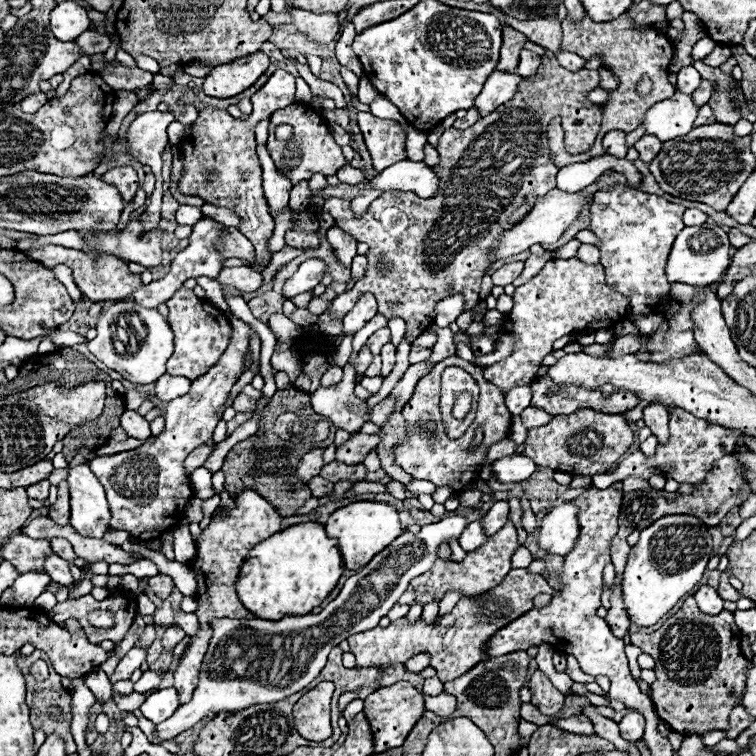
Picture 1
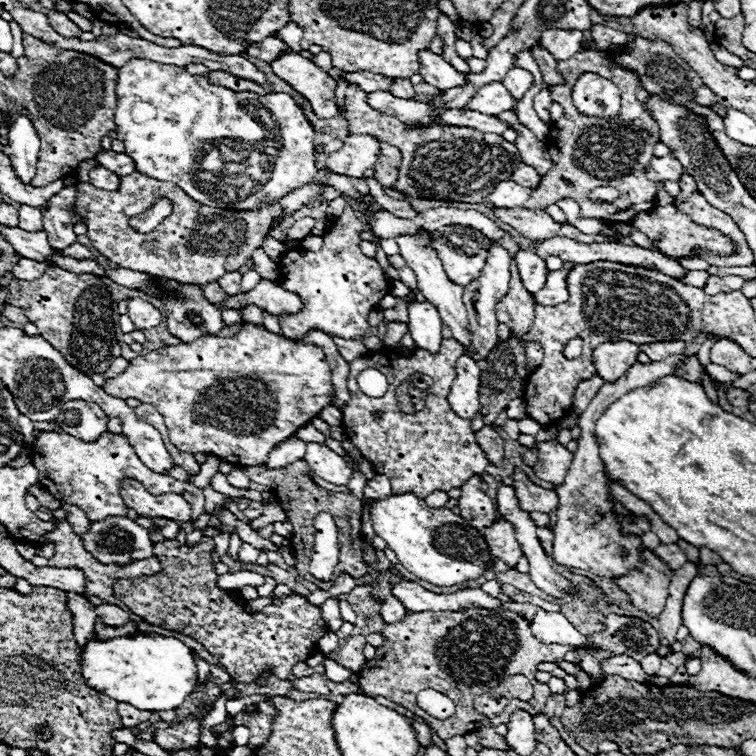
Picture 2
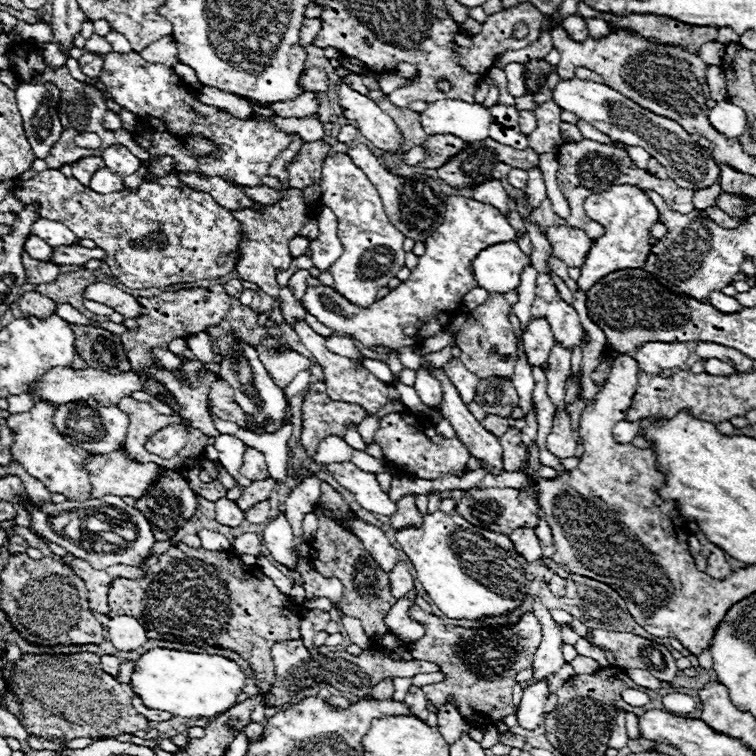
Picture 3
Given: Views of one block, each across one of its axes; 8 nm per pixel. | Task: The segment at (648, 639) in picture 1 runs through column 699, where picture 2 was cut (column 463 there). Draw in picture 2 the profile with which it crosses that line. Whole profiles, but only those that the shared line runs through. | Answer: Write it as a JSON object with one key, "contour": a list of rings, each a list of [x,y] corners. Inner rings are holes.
{"contour":[[[476,606],[464,608],[460,612],[450,610],[424,610],[424,612],[408,612],[404,620],[396,624],[388,624],[382,630],[386,638],[382,646],[376,648],[376,658],[368,660],[360,670],[358,680],[368,696],[384,696],[392,702],[404,704],[404,708],[416,712],[424,718],[436,734],[446,740],[456,734],[468,734],[482,726],[498,726],[508,724],[509,715],[516,709],[530,710],[538,714],[544,710],[544,704],[550,696],[550,688],[542,686],[534,680],[540,662],[554,662],[562,658],[566,652],[576,652],[574,646],[562,644],[542,644],[530,630],[530,622],[516,612],[506,610],[482,610]],[[522,674],[530,680],[534,688],[534,696],[530,702],[520,704],[520,701],[509,701],[506,710],[496,720],[488,720],[478,714],[472,706],[476,694],[484,694],[484,690],[494,688],[508,676]],[[444,682],[444,684],[442,684]],[[424,688],[434,688],[452,698],[456,704],[456,712],[448,720],[436,720],[428,716],[416,704],[416,694]]]}

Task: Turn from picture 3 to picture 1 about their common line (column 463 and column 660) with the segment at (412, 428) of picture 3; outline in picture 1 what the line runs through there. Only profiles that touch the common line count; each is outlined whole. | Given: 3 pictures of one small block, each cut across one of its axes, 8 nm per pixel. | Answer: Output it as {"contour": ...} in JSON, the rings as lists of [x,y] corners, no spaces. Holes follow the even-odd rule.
{"contour":[[[670,404],[670,440],[666,444],[658,444],[654,456],[646,456],[640,450],[632,452],[628,458],[624,458],[612,472],[606,474],[596,474],[592,476],[592,484],[596,488],[608,488],[616,480],[624,480],[628,476],[640,476],[640,478],[650,478],[652,474],[668,476],[668,468],[672,468],[672,478],[680,484],[702,484],[706,474],[710,472],[712,464],[720,460],[722,456],[734,452],[734,448],[742,442],[742,432],[734,428],[724,428],[718,424],[710,424],[706,420],[700,420],[692,416],[690,412]]]}

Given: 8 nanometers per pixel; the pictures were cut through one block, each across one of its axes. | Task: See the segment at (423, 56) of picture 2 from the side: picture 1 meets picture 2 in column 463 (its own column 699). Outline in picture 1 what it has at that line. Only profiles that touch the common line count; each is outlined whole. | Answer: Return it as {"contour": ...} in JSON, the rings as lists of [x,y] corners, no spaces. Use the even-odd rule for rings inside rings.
{"contour":[[[684,66],[680,72],[678,72],[678,92],[684,92],[684,94],[692,94],[698,86],[700,86],[700,74],[694,66]]]}

